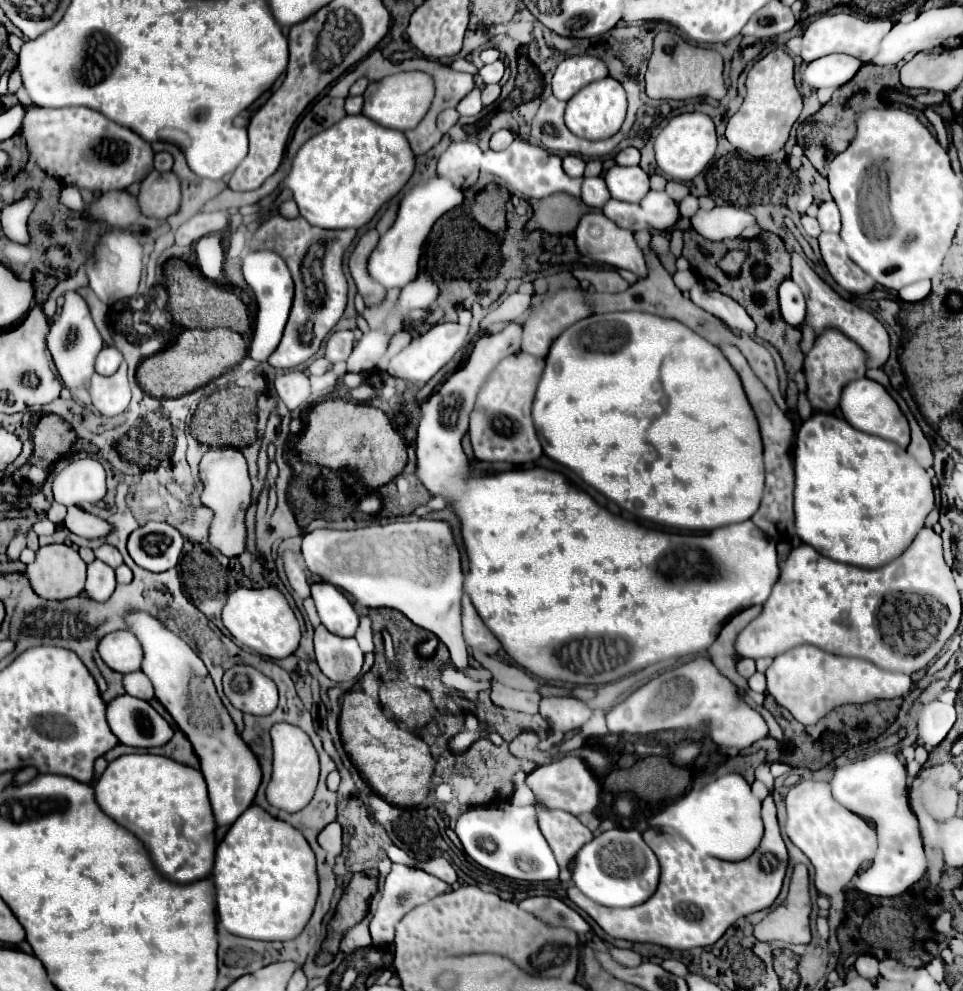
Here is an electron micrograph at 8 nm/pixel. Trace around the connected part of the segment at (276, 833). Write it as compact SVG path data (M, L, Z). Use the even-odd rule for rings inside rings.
M250 806L234 824L232 828L226 832L224 840L220 842L220 846L216 848L216 860L214 860L214 870L212 870L212 886L214 886L214 916L216 916L216 940L217 939L217 922L220 920L220 924L234 936L242 936L242 938L252 938L252 940L292 940L300 934L300 930L306 926L310 914L312 914L312 908L314 908L314 902L316 902L316 896L318 896L318 878L316 878L316 858L308 846L308 842L304 840L304 836L294 830L290 824L282 822L282 820L276 820L272 818L268 812L264 812L262 808L258 806Z

